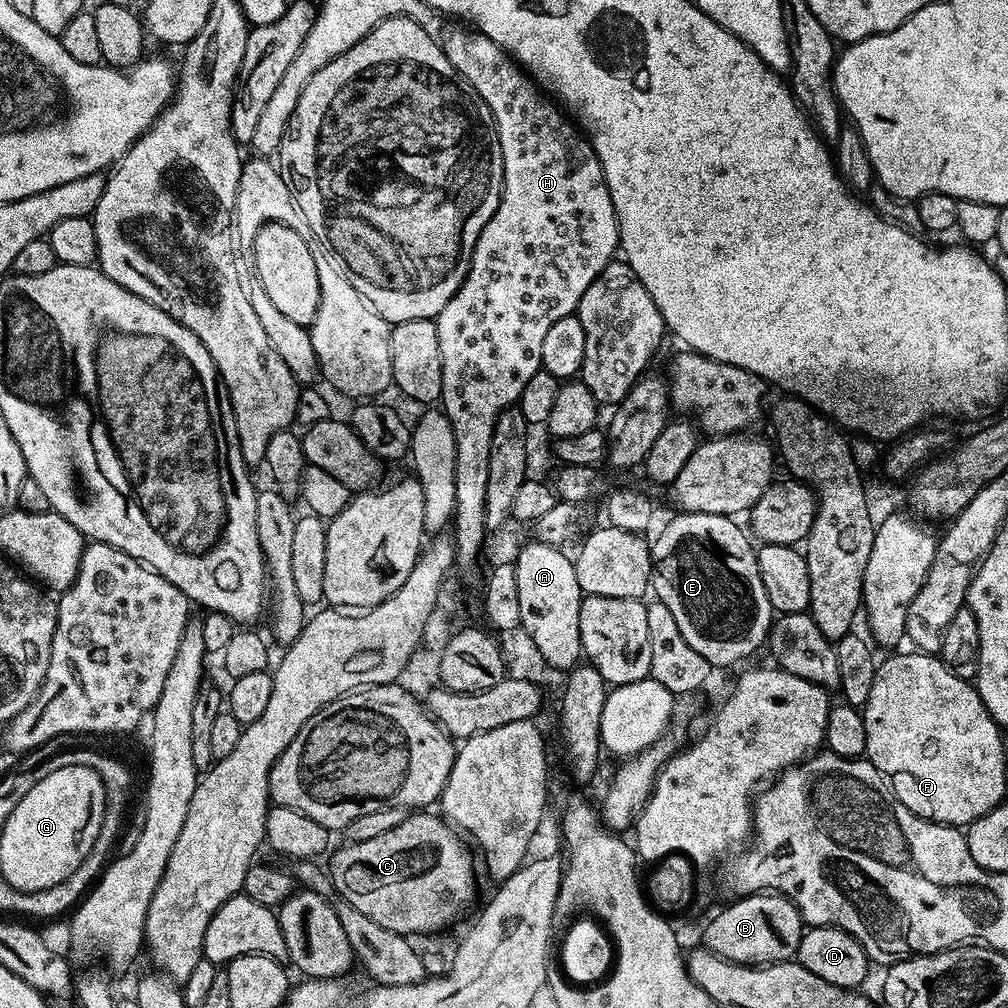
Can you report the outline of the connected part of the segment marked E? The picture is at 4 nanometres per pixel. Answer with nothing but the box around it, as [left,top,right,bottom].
[650,511,774,669]

